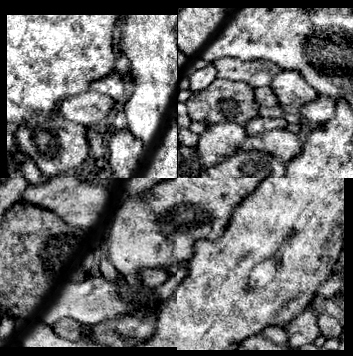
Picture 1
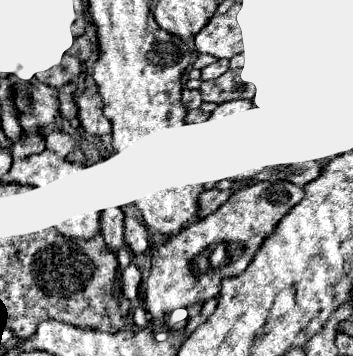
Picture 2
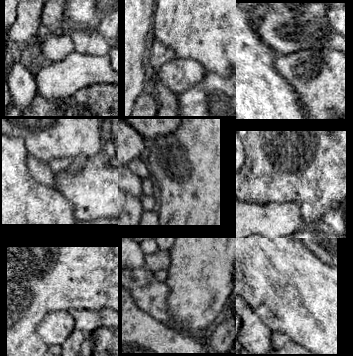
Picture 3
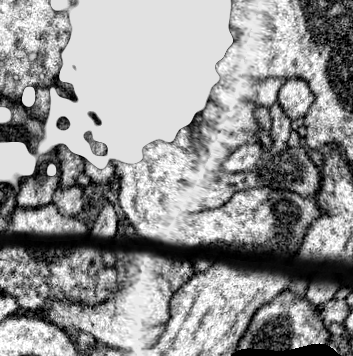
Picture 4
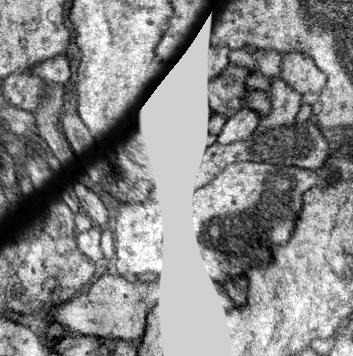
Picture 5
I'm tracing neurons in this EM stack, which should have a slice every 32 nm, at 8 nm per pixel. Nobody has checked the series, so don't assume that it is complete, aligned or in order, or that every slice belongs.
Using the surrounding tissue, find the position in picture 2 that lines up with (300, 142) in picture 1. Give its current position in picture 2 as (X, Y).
(315, 167)

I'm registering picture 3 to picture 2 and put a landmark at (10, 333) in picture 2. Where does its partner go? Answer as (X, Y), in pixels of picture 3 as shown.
(326, 217)

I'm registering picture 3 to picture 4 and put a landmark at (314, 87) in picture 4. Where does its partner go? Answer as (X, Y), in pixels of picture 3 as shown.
(39, 318)

